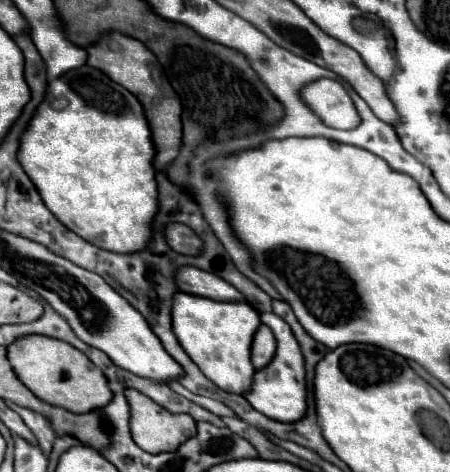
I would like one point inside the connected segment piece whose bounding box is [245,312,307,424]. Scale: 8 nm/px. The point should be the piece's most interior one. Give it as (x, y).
(280, 391)

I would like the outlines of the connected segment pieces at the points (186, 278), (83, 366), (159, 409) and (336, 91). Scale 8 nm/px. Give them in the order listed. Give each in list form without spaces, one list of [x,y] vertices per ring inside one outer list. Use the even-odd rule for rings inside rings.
[[[195,266],[179,268],[175,280],[177,280],[177,286],[187,294],[197,294],[219,302],[245,302],[245,296],[237,292],[237,288],[227,284],[221,276],[199,270]]]
[[[23,336],[7,348],[7,356],[17,372],[19,380],[41,400],[51,406],[61,406],[75,414],[85,414],[91,410],[105,408],[113,392],[107,386],[107,378],[101,368],[97,368],[83,352],[67,342],[47,336]]]
[[[125,390],[125,396],[129,400],[131,406],[131,434],[133,440],[139,448],[143,448],[149,454],[161,454],[161,452],[175,452],[175,448],[179,448],[179,444],[183,444],[183,440],[191,438],[191,434],[195,436],[195,420],[189,414],[173,414],[169,410],[165,410],[163,406],[155,404],[149,396],[141,394],[139,390]],[[191,420],[193,420],[193,432],[191,432]]]
[[[327,78],[311,82],[301,90],[301,98],[331,128],[353,130],[361,122],[353,100],[339,82]]]

